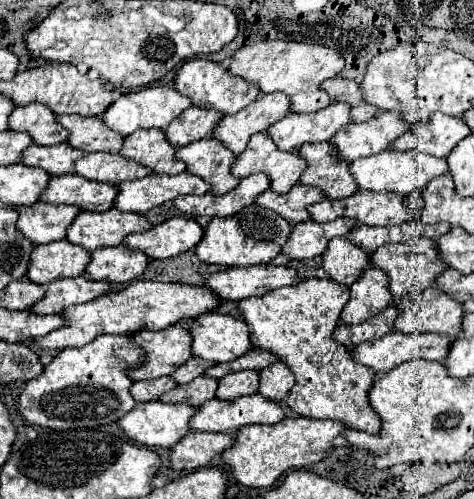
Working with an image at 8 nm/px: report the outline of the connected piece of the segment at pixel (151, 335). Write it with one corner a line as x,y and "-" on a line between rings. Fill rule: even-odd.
170,325
160,331
140,331
132,335
132,341
144,349
144,363
136,369
126,369
134,381
158,379
170,375
176,367
186,363
190,353
190,333
178,325

